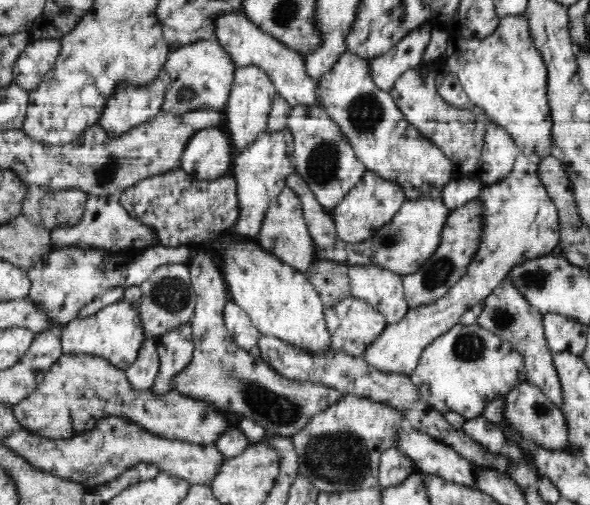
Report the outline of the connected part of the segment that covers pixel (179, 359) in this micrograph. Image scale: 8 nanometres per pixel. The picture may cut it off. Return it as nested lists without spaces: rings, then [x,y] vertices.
[[[189,322],[170,330],[158,338],[157,354],[159,355],[159,372],[151,386],[151,393],[157,395],[172,390],[172,378],[182,371],[194,351],[192,330]]]

